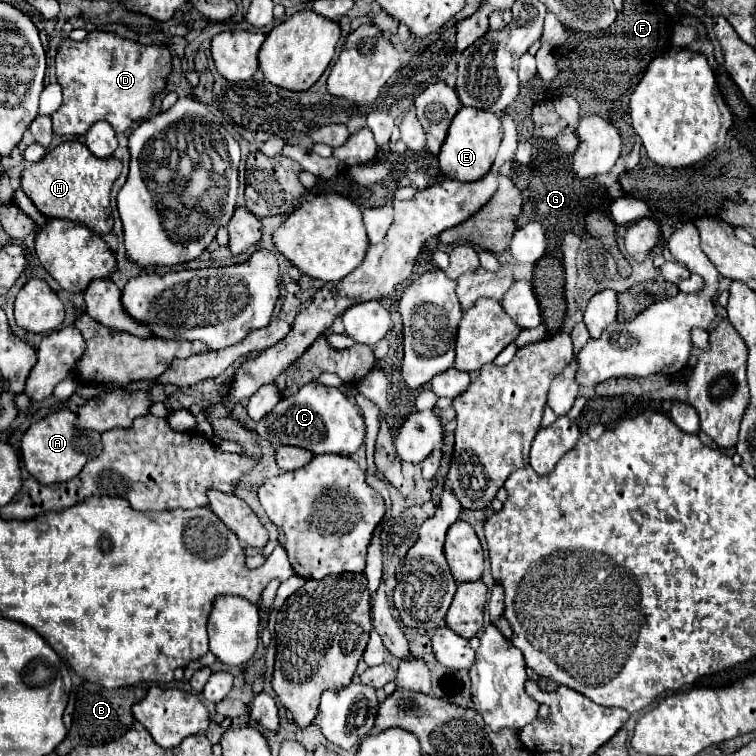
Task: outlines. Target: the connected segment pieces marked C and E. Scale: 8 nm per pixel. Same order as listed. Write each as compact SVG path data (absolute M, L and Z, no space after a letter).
M309 382L295 396L281 398L275 408L261 418L257 434L275 446L299 446L313 454L353 454L363 444L365 422L357 406L341 390Z
M463 106L455 114L455 118L449 126L449 132L447 132L447 140L443 142L443 148L437 156L441 172L459 182L473 182L473 180L483 178L495 160L501 138L503 138L503 128L501 128L499 116L495 116L493 112L487 112L487 110Z

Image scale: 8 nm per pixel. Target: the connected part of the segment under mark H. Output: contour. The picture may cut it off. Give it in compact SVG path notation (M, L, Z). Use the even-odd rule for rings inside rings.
M71 140L49 150L43 160L27 166L21 172L21 188L33 200L37 210L47 218L63 218L85 224L99 236L105 236L113 228L111 216L111 186L121 174L121 160L95 158L85 144Z

